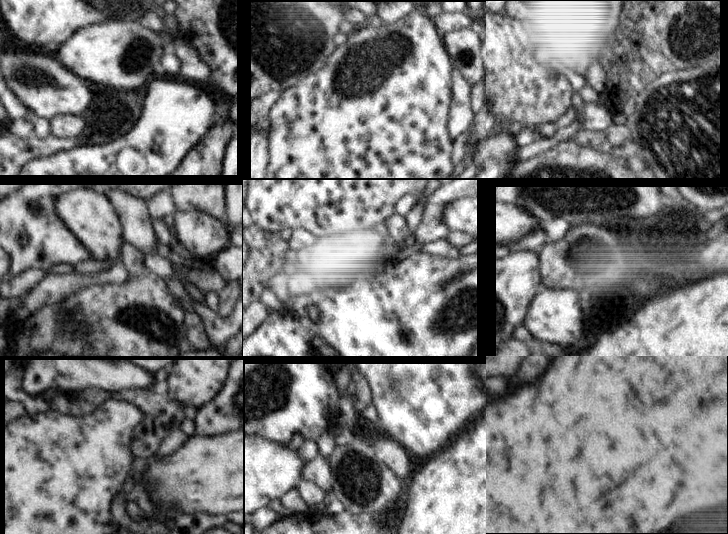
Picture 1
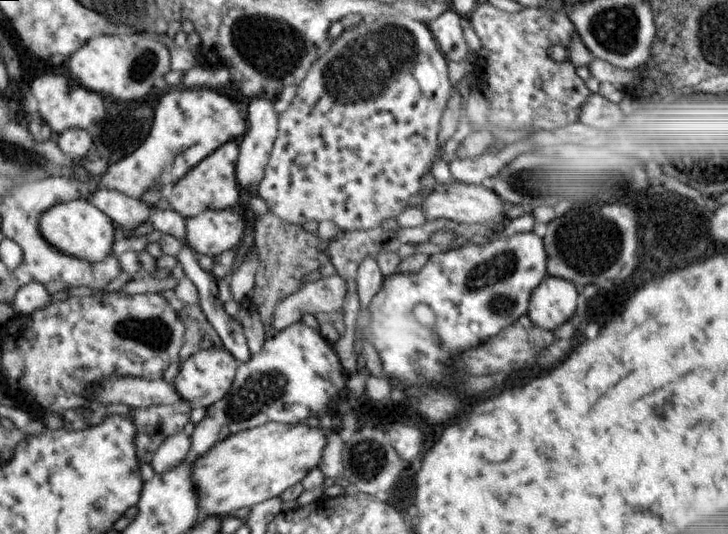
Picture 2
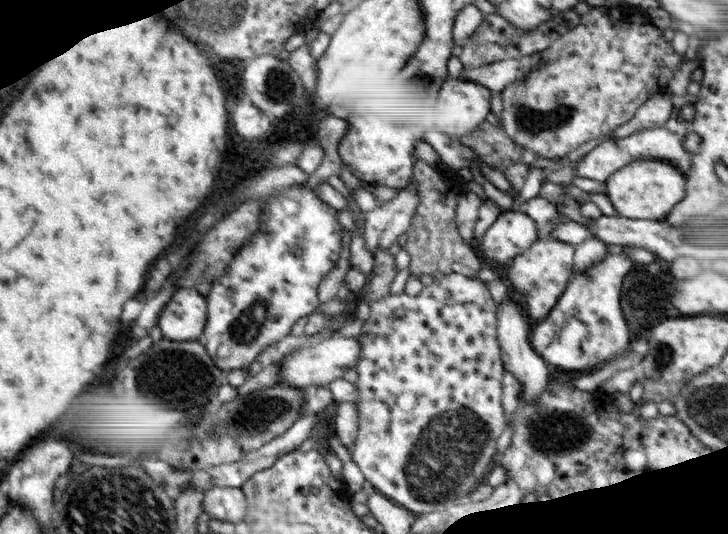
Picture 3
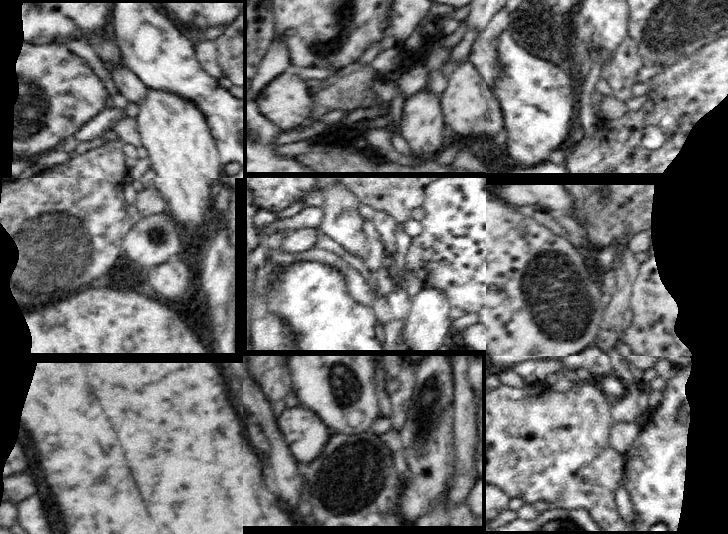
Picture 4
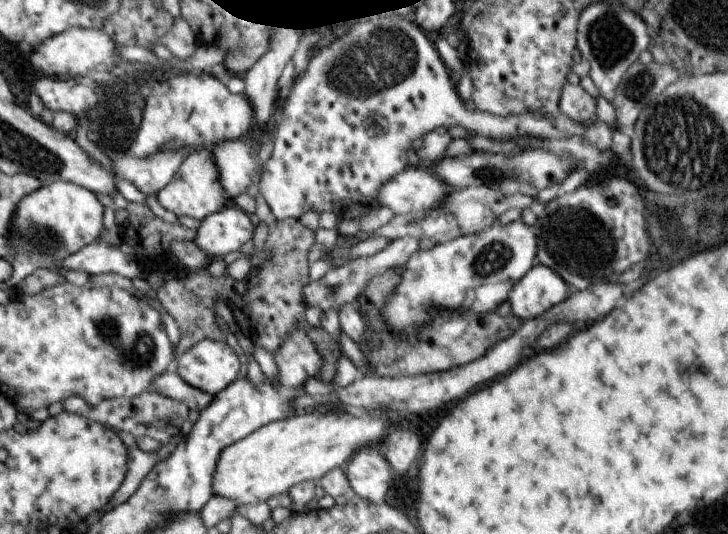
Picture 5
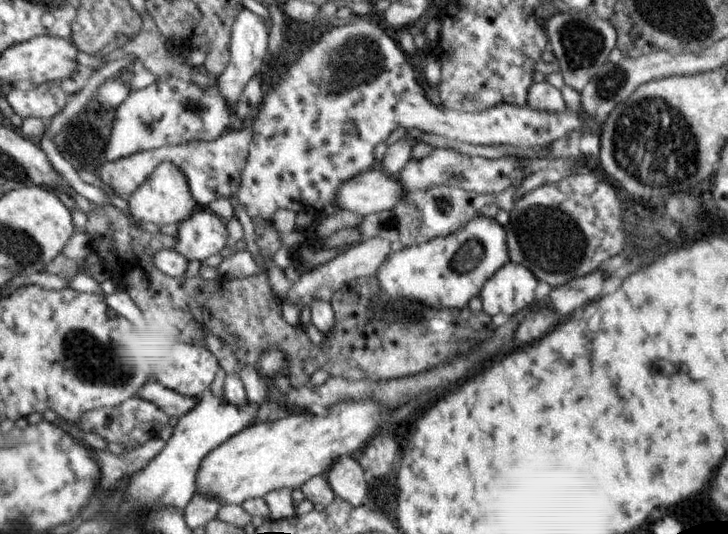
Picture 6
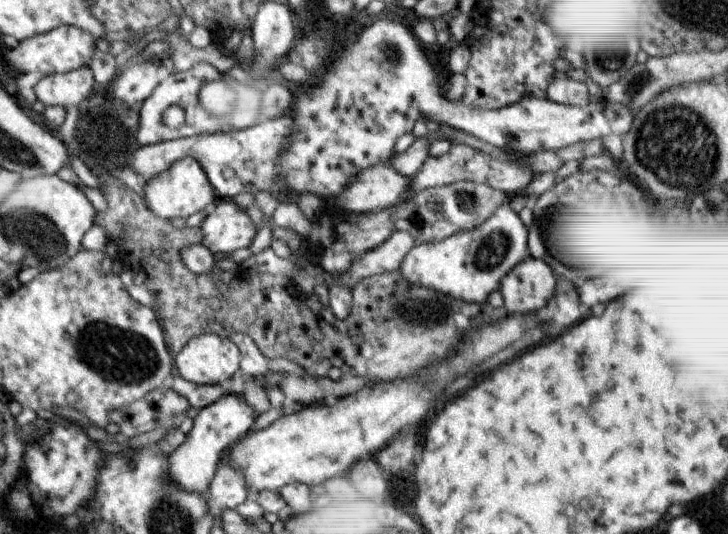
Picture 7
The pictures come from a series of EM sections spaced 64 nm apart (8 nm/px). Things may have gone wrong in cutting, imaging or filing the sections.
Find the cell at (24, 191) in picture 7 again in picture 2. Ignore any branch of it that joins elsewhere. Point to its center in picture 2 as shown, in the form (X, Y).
(78, 227)

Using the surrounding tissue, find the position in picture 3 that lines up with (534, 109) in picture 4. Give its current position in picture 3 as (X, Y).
(580, 332)

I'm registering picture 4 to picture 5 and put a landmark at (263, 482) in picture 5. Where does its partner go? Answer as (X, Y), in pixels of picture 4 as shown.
(162, 140)

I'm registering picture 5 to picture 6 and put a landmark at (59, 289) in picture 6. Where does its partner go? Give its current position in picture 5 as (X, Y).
(83, 280)

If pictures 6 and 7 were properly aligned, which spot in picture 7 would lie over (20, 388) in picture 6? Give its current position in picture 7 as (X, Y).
(42, 378)

